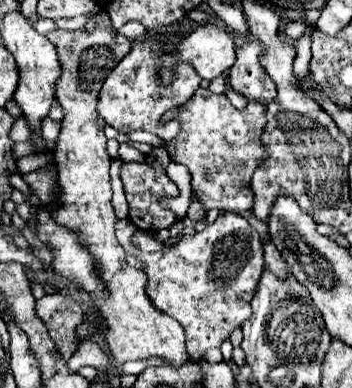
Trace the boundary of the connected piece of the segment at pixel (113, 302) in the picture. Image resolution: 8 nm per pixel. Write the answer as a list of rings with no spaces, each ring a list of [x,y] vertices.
[[[96,28],[96,32],[90,34],[84,30],[54,30],[50,40],[56,44],[62,68],[62,74],[56,80],[56,98],[64,110],[62,130],[54,148],[54,164],[58,168],[58,202],[52,210],[52,220],[78,234],[78,240],[94,258],[100,280],[108,288],[108,296],[94,298],[94,306],[104,316],[104,338],[116,364],[148,356],[164,356],[172,362],[172,366],[182,366],[186,362],[182,326],[152,304],[146,294],[146,274],[126,262],[126,252],[114,232],[118,218],[110,204],[112,190],[108,176],[110,156],[106,152],[104,136],[106,122],[96,112],[96,98],[110,70],[130,52],[132,42],[126,36],[116,34],[114,28]]]

